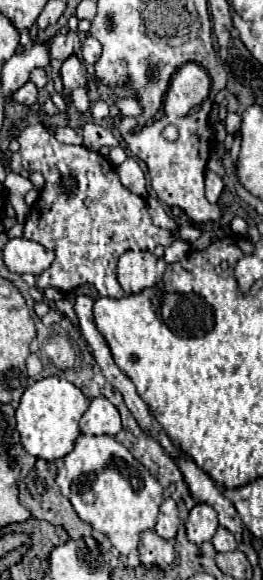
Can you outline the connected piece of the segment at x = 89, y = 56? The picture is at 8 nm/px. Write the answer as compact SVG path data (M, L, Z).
M87 37L85 43L83 43L83 59L85 63L97 63L99 61L99 55L101 55L101 45L99 41L95 41L95 37Z

